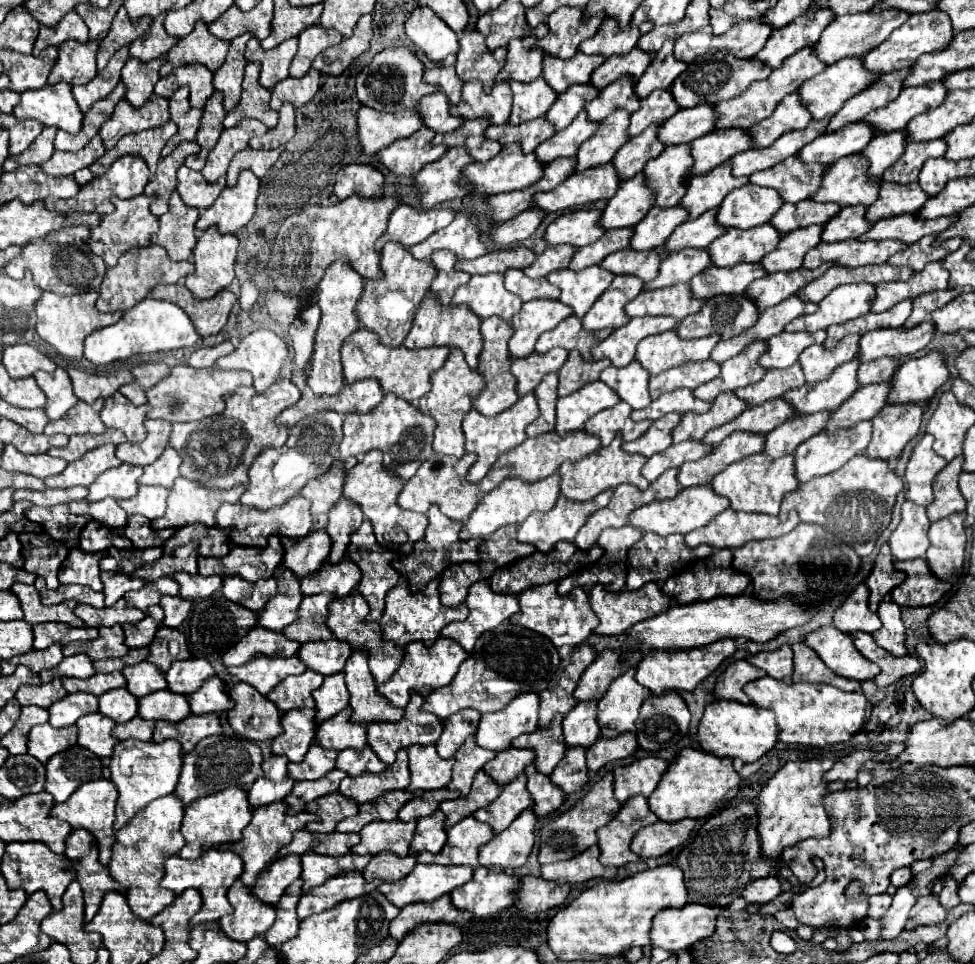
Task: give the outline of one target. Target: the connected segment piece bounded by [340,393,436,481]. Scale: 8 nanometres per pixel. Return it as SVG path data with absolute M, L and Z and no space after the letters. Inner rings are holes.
M386 393L382 403L364 415L346 415L344 419L344 439L340 445L340 457L360 457L360 453L368 453L370 449L380 449L384 453L384 467L394 471L400 479L408 481L414 477L416 469L432 455L432 433L436 429L436 421L430 415L420 413L412 403L396 397L394 393Z

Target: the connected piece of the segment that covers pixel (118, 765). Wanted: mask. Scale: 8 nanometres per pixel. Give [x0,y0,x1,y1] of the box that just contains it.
[110,739,182,829]

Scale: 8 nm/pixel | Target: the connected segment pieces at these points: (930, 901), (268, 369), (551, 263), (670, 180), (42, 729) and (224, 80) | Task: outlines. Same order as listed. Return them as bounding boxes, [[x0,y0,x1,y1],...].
[[910,895,946,925],[216,329,288,393],[524,245,576,279],[644,143,692,205],[28,723,78,763],[214,33,252,111]]

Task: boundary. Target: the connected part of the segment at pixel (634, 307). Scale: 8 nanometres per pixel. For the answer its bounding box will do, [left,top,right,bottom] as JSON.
[626,283,706,321]

